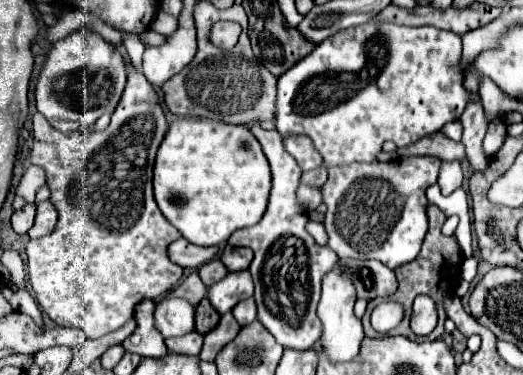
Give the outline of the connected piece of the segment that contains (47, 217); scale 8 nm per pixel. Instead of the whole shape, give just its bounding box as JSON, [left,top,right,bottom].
[28,201,58,239]

